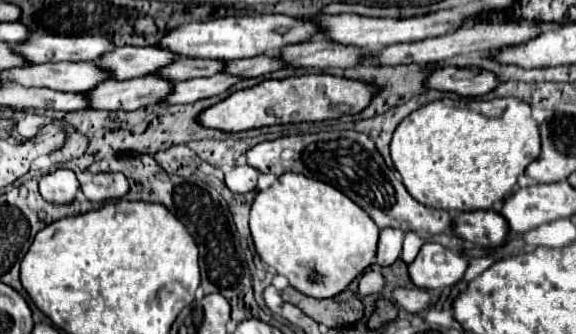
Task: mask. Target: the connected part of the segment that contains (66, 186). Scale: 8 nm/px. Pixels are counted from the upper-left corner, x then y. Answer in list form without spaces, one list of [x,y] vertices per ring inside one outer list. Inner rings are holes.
[[[56,169],[40,179],[40,195],[50,203],[72,203],[80,183],[70,169]]]

